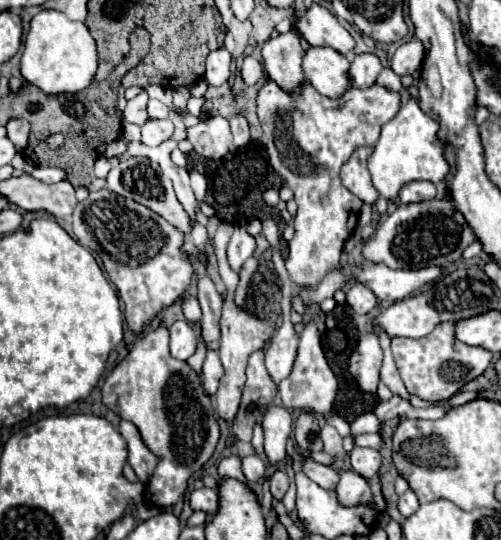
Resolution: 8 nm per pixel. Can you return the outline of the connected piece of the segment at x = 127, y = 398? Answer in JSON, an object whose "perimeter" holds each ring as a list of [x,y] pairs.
{"perimeter":[[[160,322],[154,330],[138,334],[128,356],[116,364],[102,386],[104,404],[124,420],[138,426],[146,446],[162,456],[144,498],[158,508],[172,506],[184,494],[188,478],[210,460],[220,438],[212,400],[204,394],[200,376],[186,362],[170,356],[168,328]]]}

